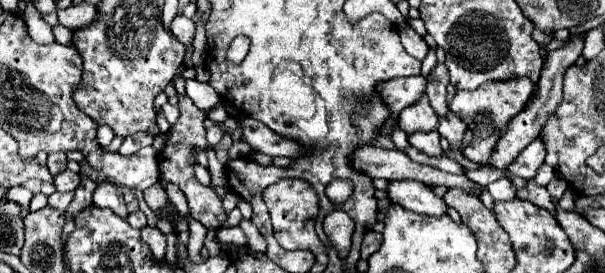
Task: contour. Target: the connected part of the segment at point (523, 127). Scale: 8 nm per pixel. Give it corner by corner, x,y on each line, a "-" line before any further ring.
573,36
571,42
567,42
563,48
557,48
557,50
551,50
545,58
545,64
543,64
543,70
541,70
541,76
539,76
539,82
535,86
535,92
537,96
533,96
525,108
509,122
507,126
507,134
499,138
495,150
493,150
493,158
489,164
493,164
495,168
499,170
505,170
513,160
515,156
527,146
531,144
535,138
539,138
539,134
543,132
549,116
553,116
553,112
557,110
557,104
561,104
561,96
563,96
563,76
565,76
565,70
569,66
575,64
575,60
581,56
583,52
583,38
581,36

